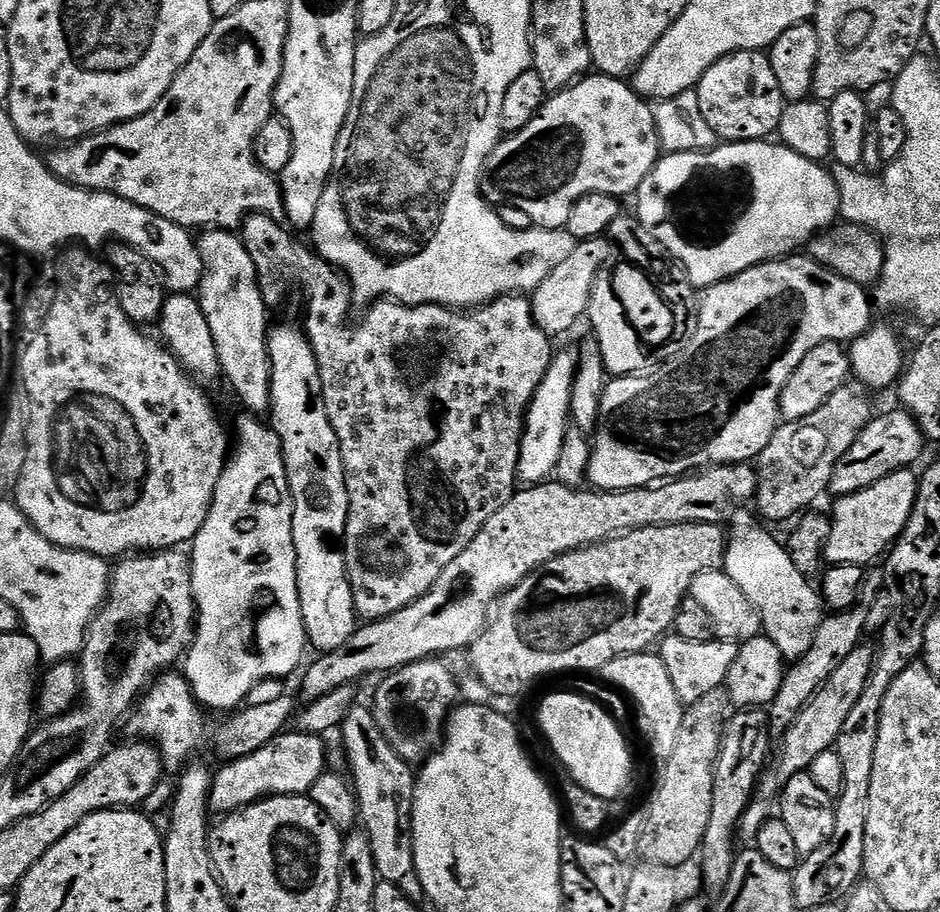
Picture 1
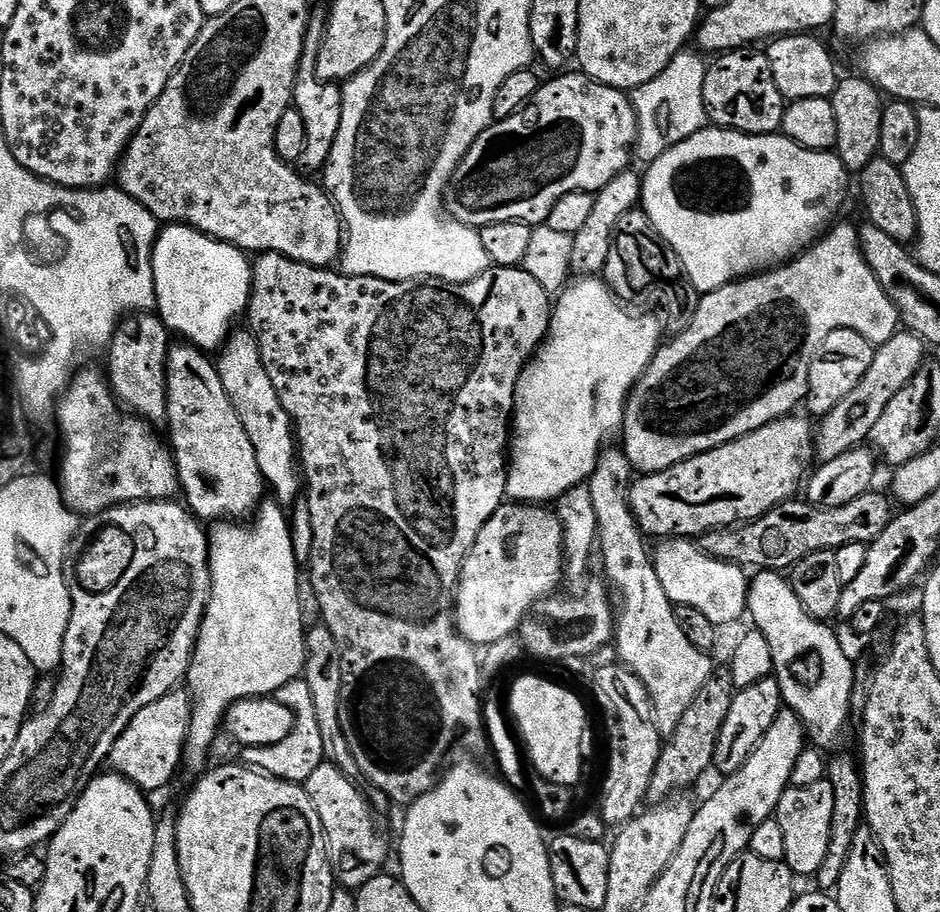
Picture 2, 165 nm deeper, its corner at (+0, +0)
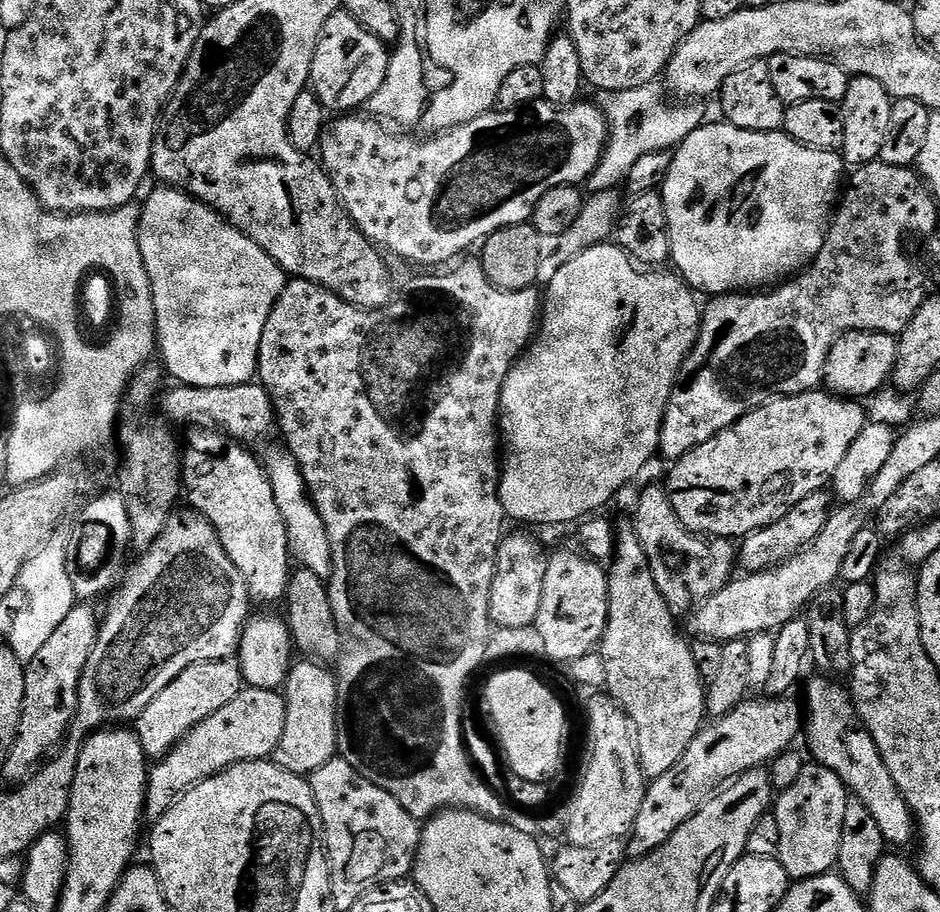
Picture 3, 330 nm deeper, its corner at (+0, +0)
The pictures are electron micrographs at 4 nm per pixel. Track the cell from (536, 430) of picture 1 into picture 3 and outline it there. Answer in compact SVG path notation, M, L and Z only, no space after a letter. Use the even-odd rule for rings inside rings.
M605 242L594 246L590 250L586 250L582 254L578 254L578 258L570 258L570 262L566 262L566 266L562 266L562 270L558 270L558 274L554 274L554 278L547 284L546 291L542 296L542 311L538 321L538 331L535 333L534 339L527 348L524 349L524 355L516 361L516 365L510 370L510 374L506 378L506 382L502 386L502 394L500 395L500 407L503 412L502 416L502 440L508 443L508 449L503 449L502 452L502 471L500 474L500 501L504 507L505 517L509 521L512 520L525 520L528 524L572 524L583 521L585 518L591 517L599 510L603 504L608 504L612 500L612 495L615 492L620 492L648 463L652 460L652 455L657 455L660 446L660 431L662 430L662 422L666 414L666 406L670 394L676 387L680 379L680 369L684 367L684 359L692 353L692 348L696 344L696 336L700 333L700 317L702 315L701 305L696 305L697 297L694 295L693 289L689 288L684 283L679 275L673 274L668 270L641 270L634 263L632 257L627 256L620 247L615 243Z

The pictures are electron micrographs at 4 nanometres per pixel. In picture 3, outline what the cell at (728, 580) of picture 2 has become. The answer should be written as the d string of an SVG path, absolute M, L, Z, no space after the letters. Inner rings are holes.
M652 484L640 497L636 500L636 513L630 516L632 524L636 528L636 533L638 534L638 542L642 542L642 550L646 550L646 558L650 562L650 574L654 574L654 586L658 586L658 590L662 594L662 598L666 598L666 602L673 610L680 610L680 608L688 608L687 610L695 609L696 605L701 604L703 600L708 600L714 595L718 590L722 590L728 585L729 580L733 579L734 572L732 572L732 567L735 569L738 564L738 548L731 539L728 538L705 538L697 533L691 532L686 526L682 526L682 522L670 505L668 505L668 493L663 487L660 488L656 484Z

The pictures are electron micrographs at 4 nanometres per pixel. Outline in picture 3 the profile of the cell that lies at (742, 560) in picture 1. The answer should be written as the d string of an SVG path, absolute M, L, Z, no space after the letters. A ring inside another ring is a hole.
M820 674L813 677L804 692L803 700L806 705L806 736L808 732L811 759L838 774L849 793L862 801L866 810L870 810L870 815L878 822L889 845L908 844L911 840L913 843L916 831L912 811L908 809L906 798L902 798L898 786L894 786L894 778L890 778L890 770L886 770L878 754L878 746L874 746L870 734L862 727L845 685L843 688L840 682Z

